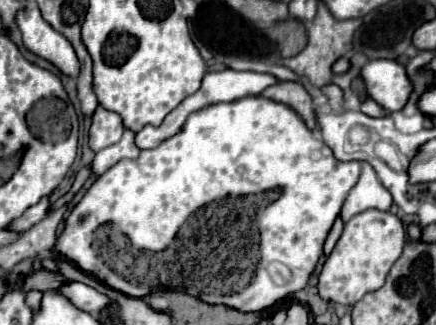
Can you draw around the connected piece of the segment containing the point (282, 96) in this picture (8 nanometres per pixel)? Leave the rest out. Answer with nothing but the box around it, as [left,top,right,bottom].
[259,81,317,129]

